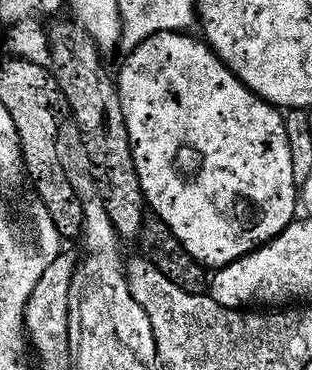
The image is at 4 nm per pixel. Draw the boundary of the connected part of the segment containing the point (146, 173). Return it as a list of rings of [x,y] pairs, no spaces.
[[[165,30],[159,34],[153,34],[148,36],[139,44],[139,46],[129,51],[125,55],[126,59],[122,62],[122,67],[119,68],[118,74],[116,70],[116,81],[118,83],[118,95],[120,96],[120,108],[124,112],[124,124],[128,128],[128,140],[130,141],[130,147],[132,148],[132,156],[134,157],[134,163],[136,164],[136,176],[140,180],[140,188],[142,189],[142,197],[145,205],[149,207],[153,213],[158,215],[160,220],[164,220],[164,224],[168,224],[168,228],[176,236],[176,240],[180,240],[180,244],[192,257],[198,259],[199,262],[205,264],[210,268],[217,268],[220,266],[228,265],[232,260],[242,258],[245,254],[249,254],[251,250],[256,246],[261,246],[263,242],[269,242],[270,239],[275,238],[284,227],[289,226],[291,222],[295,221],[296,214],[294,214],[294,202],[296,206],[296,179],[292,172],[292,152],[288,148],[288,136],[284,132],[284,124],[282,123],[283,111],[277,106],[272,106],[270,103],[265,102],[258,94],[251,92],[238,77],[222,63],[218,55],[206,45],[205,41],[201,37],[193,38],[190,32],[179,32],[176,30]]]

